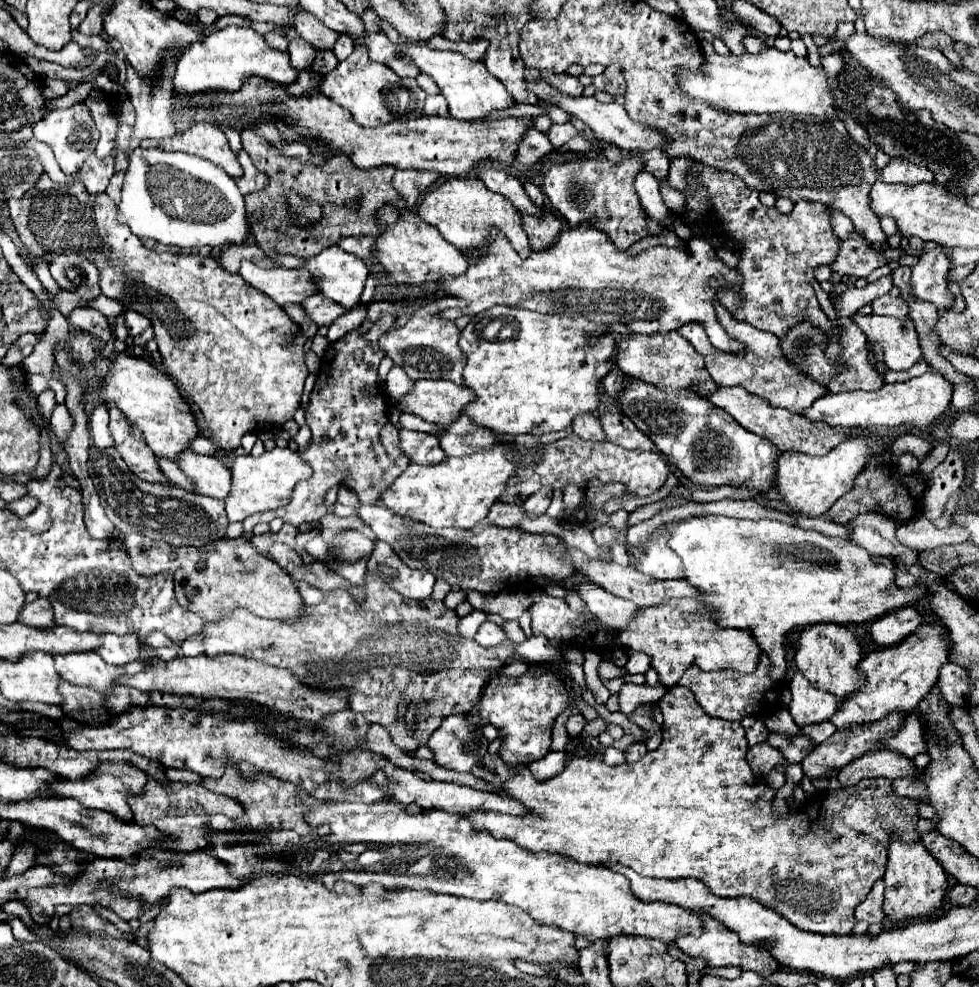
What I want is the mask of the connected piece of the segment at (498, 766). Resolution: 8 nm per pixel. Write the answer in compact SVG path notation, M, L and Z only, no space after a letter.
M671 686L665 696L659 700L659 708L663 714L663 742L657 750L647 752L647 756L643 756L641 760L629 764L621 764L621 766L607 766L603 760L598 757L575 757L571 762L567 762L565 770L557 776L553 776L547 782L537 782L533 778L533 774L529 772L527 766L517 766L517 770L513 772L499 755L487 754L473 770L471 774L475 774L481 780L493 782L501 786L501 794L507 794L519 802L523 802L531 814L527 816L507 816L507 814L495 814L495 812L475 812L469 816L469 820L477 826L477 828L485 828L489 830L495 838L509 838L515 840L519 846L531 850L531 852L559 852L559 854L567 854L571 858L575 858L577 862L585 862L585 864L607 864L607 862L619 862L623 866L633 868L637 874L641 876L653 876L653 878L669 878L669 880L679 880L679 878L695 878L699 882L703 882L709 890L713 890L715 896L723 896L723 898L735 898L735 896L751 896L753 900L761 902L763 906L775 910L777 914L781 914L783 918L787 918L793 926L807 930L807 932L817 932L817 934L835 934L835 936L845 936L851 934L851 928L855 926L855 906L859 902L863 902L863 898L867 898L867 894L871 892L873 882L877 882L879 878L883 878L885 874L885 864L887 864L887 848L889 848L889 840L893 834L899 836L901 842L919 842L919 832L917 832L917 820L919 820L919 808L917 808L917 800L911 798L903 798L897 796L893 792L891 780L887 778L863 779L856 785L841 786L837 780L839 768L829 770L827 772L827 780L829 780L829 790L826 795L821 796L814 802L815 814L812 814L812 800L806 802L805 805L797 810L789 810L785 812L781 818L771 810L771 802L775 796L775 790L771 786L765 784L765 780L761 776L753 776L753 770L747 762L747 738L745 738L745 730L739 722L727 722L727 720L719 720L709 716L699 702L695 700L695 694L691 694L689 688L683 686Z

